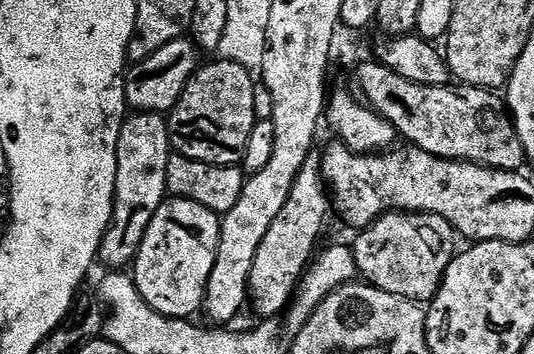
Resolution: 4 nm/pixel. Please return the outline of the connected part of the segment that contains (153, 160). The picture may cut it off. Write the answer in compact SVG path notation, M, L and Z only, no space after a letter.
M133 114L117 129L117 173L115 174L115 190L113 191L113 217L109 229L103 234L103 242L99 253L100 263L106 264L109 270L125 270L132 265L137 257L139 246L143 242L143 234L151 222L151 218L159 210L159 206L167 199L165 186L165 165L167 152L163 146L163 136L153 125L154 117L149 114Z

